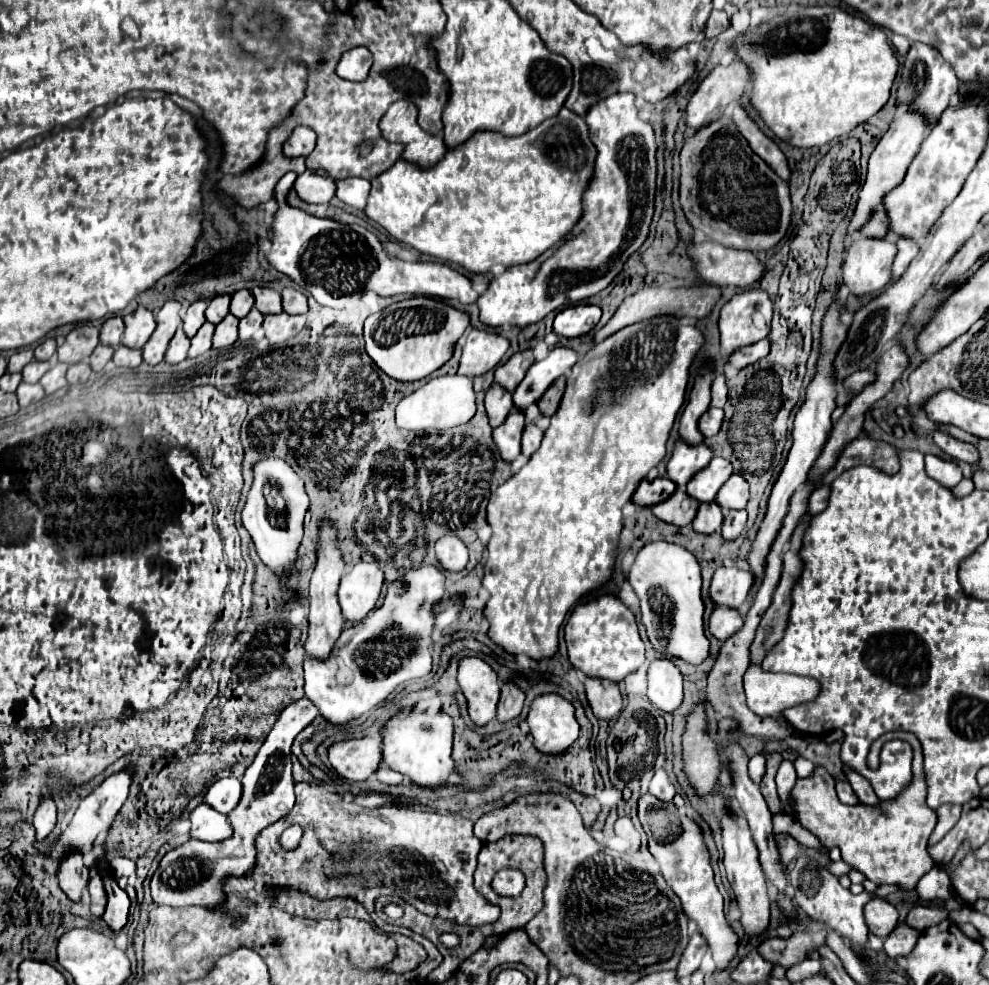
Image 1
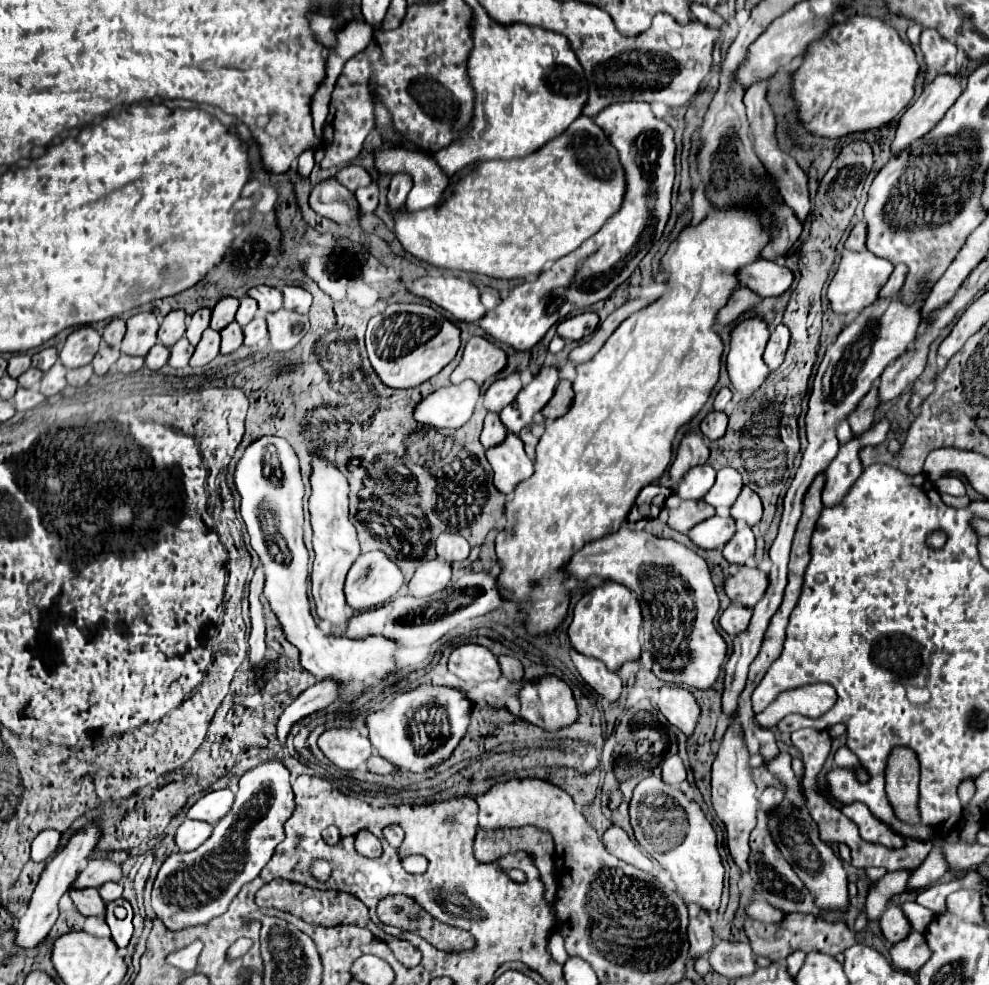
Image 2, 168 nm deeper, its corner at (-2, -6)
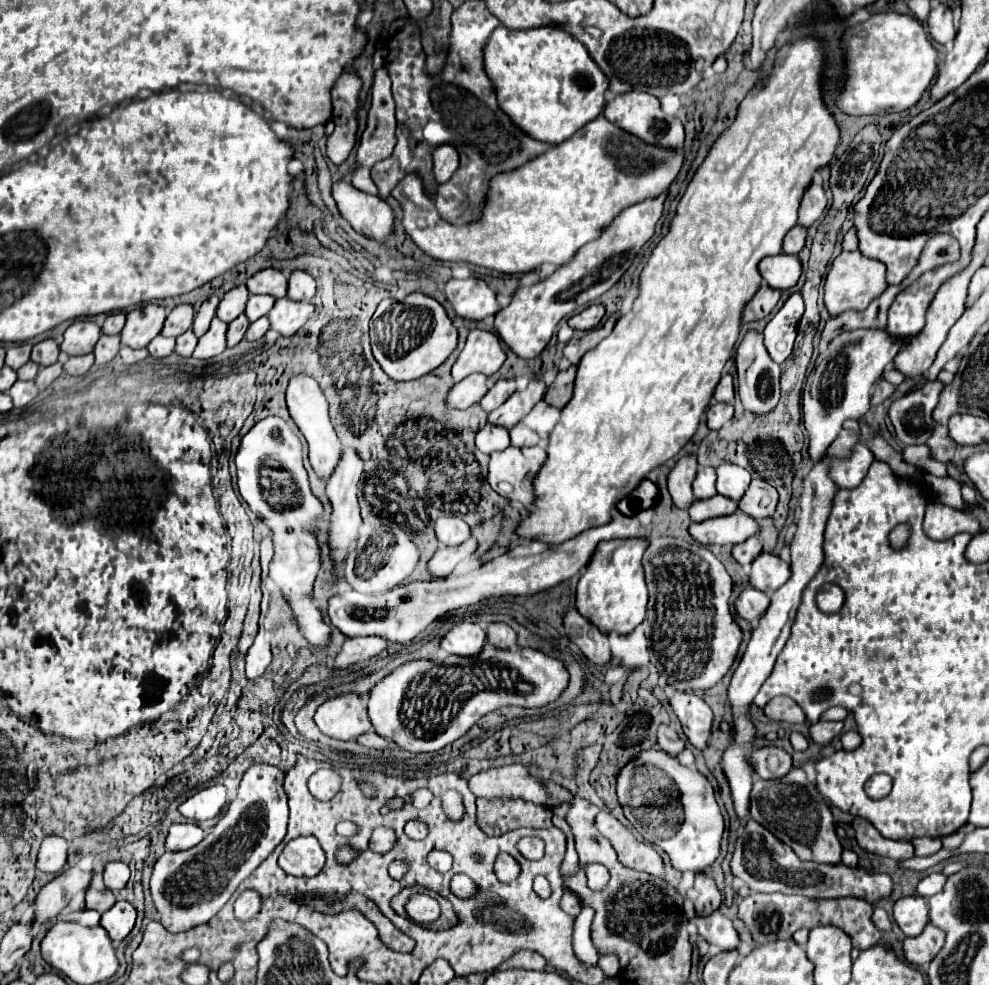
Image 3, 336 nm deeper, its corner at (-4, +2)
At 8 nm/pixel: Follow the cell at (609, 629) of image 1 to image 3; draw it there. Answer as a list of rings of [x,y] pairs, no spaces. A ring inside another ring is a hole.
[[[645,539],[601,541],[585,567],[577,585],[577,609],[587,615],[603,633],[631,633],[643,619],[647,607],[647,585],[641,557],[647,549]]]

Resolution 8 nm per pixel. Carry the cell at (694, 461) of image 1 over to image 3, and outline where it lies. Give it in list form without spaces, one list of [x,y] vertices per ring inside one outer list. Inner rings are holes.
[[[703,467],[697,471],[697,477],[693,481],[693,493],[697,499],[709,499],[717,493],[715,489],[715,469],[713,467]]]

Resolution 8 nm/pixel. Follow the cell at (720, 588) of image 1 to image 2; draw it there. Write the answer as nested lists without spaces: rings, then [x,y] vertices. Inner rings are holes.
[[[741,565],[739,571],[725,581],[725,593],[731,603],[743,605],[753,609],[757,601],[765,595],[767,589],[767,575],[759,569],[751,569]]]

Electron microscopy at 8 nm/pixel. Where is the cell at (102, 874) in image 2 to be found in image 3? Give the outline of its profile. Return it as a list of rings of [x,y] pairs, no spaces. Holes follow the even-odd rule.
[[[69,867],[49,881],[33,903],[33,927],[57,917],[77,893],[83,893],[89,887],[89,881],[91,873],[81,871],[79,867]]]

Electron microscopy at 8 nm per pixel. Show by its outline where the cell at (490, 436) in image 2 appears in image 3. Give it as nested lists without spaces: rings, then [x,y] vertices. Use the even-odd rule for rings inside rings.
[[[485,425],[475,437],[475,445],[485,455],[491,455],[495,451],[503,451],[509,447],[509,431],[503,427]]]

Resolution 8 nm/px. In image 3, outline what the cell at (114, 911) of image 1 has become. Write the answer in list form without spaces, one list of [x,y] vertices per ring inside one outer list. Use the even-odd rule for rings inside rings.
[[[117,901],[109,911],[101,915],[101,925],[113,941],[123,941],[133,929],[135,917],[137,917],[137,911],[131,903]]]

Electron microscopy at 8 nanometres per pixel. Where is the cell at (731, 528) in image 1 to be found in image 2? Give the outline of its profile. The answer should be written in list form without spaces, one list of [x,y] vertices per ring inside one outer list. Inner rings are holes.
[[[747,525],[737,529],[737,533],[723,547],[723,557],[733,565],[743,565],[747,559],[753,557],[753,553],[755,553],[755,537]]]

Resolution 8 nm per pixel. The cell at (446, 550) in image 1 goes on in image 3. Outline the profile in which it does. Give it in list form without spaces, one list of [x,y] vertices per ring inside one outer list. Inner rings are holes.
[[[439,517],[435,521],[435,535],[437,539],[443,543],[443,545],[459,545],[463,541],[469,539],[471,535],[471,529],[469,525],[465,523],[465,529],[463,529],[463,519],[459,517]]]

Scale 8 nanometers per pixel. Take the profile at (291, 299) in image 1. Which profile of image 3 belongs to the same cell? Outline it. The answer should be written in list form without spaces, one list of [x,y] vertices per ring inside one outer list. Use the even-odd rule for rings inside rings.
[[[293,271],[289,277],[287,297],[291,301],[311,301],[315,295],[315,279],[307,271]]]

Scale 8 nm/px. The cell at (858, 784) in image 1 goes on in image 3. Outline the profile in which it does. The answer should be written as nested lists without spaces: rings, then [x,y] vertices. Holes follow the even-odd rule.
[[[853,729],[853,731],[847,731],[843,737],[841,737],[841,743],[843,743],[843,749],[847,749],[847,751],[851,751],[851,749],[855,749],[857,745],[861,745],[861,735]]]

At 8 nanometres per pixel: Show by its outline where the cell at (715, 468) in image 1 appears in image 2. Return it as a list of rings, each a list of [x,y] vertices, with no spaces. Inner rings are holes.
[[[723,467],[717,471],[715,485],[705,493],[703,501],[713,505],[719,513],[725,513],[735,503],[741,487],[743,487],[743,479],[741,479],[739,471],[735,471],[731,467]]]

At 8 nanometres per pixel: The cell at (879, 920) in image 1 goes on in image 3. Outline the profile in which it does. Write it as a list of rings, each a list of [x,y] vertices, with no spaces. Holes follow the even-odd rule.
[[[911,895],[911,897],[901,897],[895,901],[893,907],[893,919],[901,927],[901,931],[907,937],[921,935],[925,925],[929,923],[929,905],[923,897]]]

